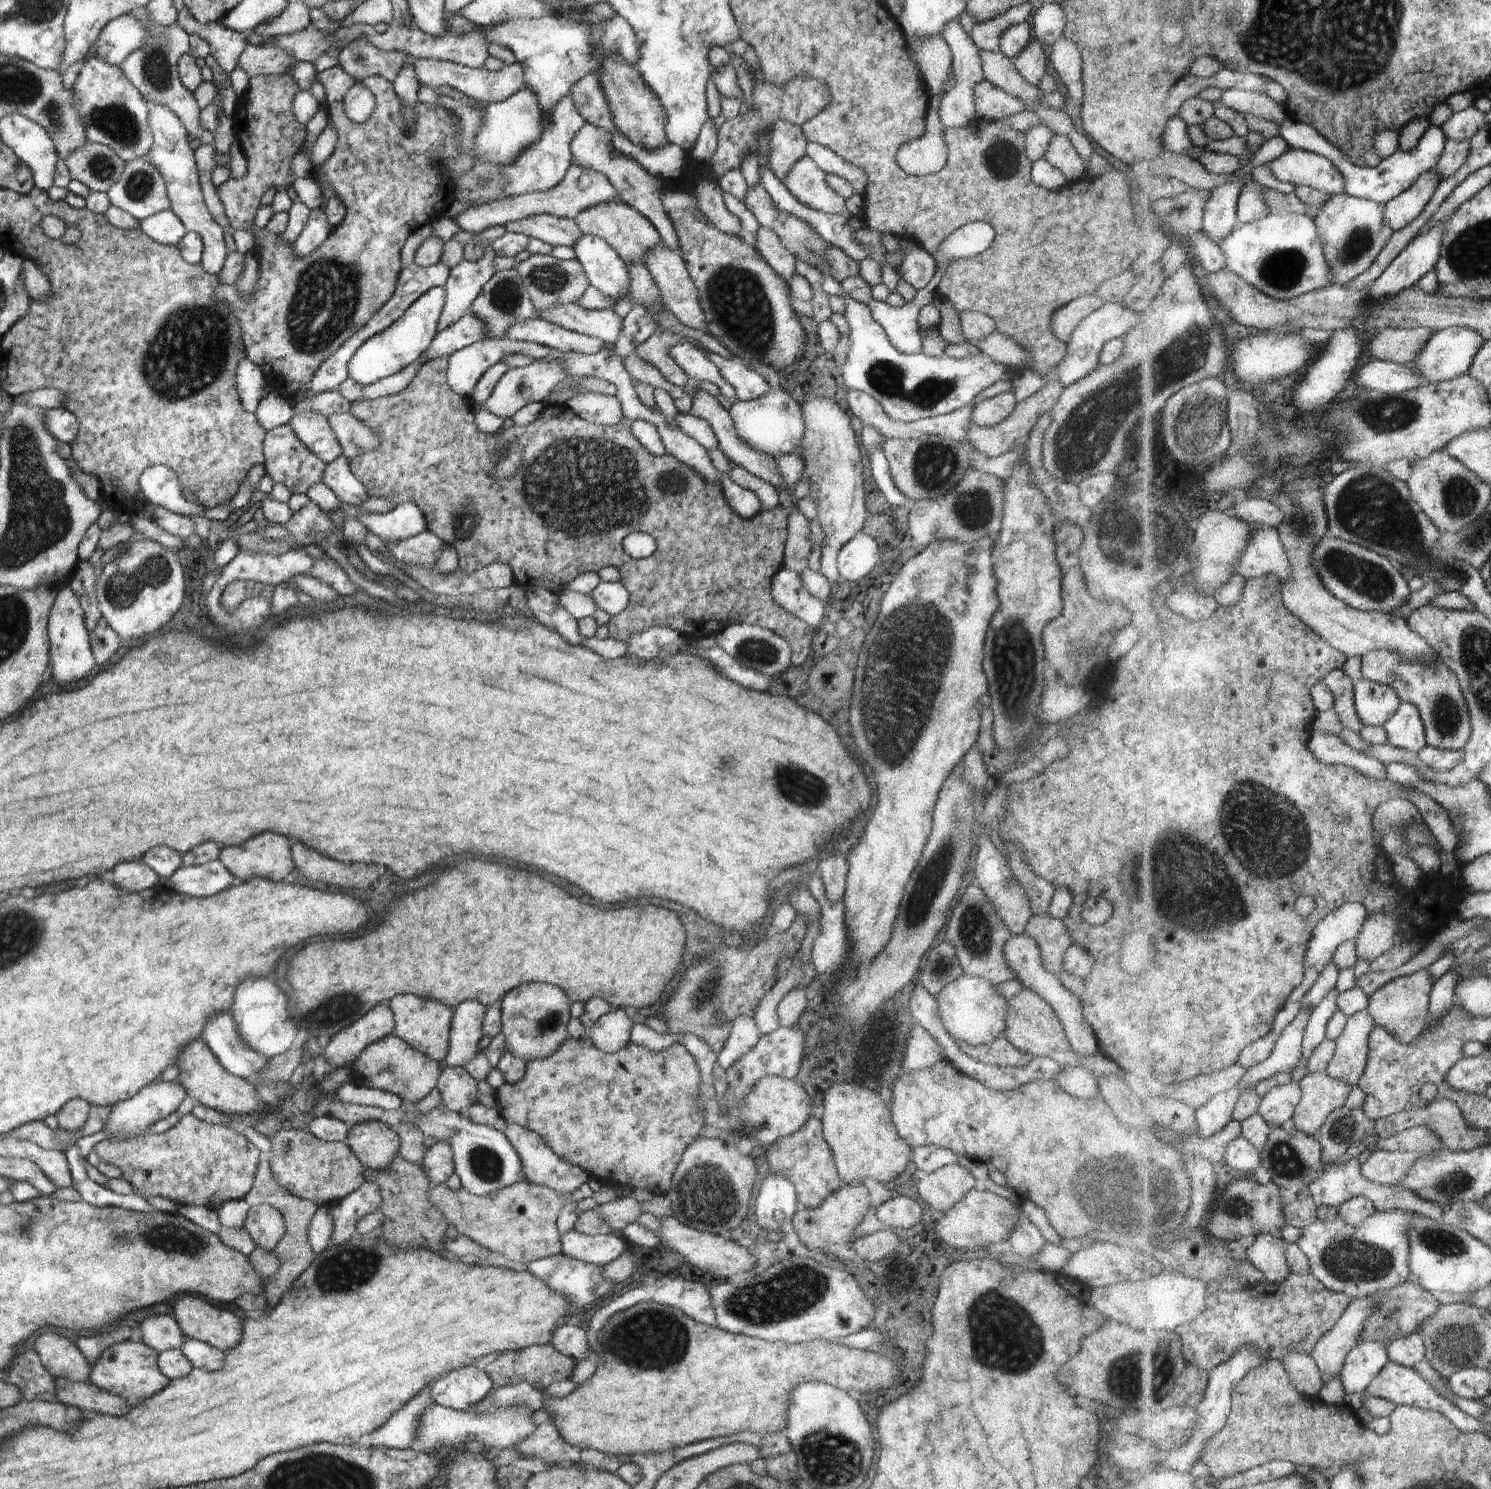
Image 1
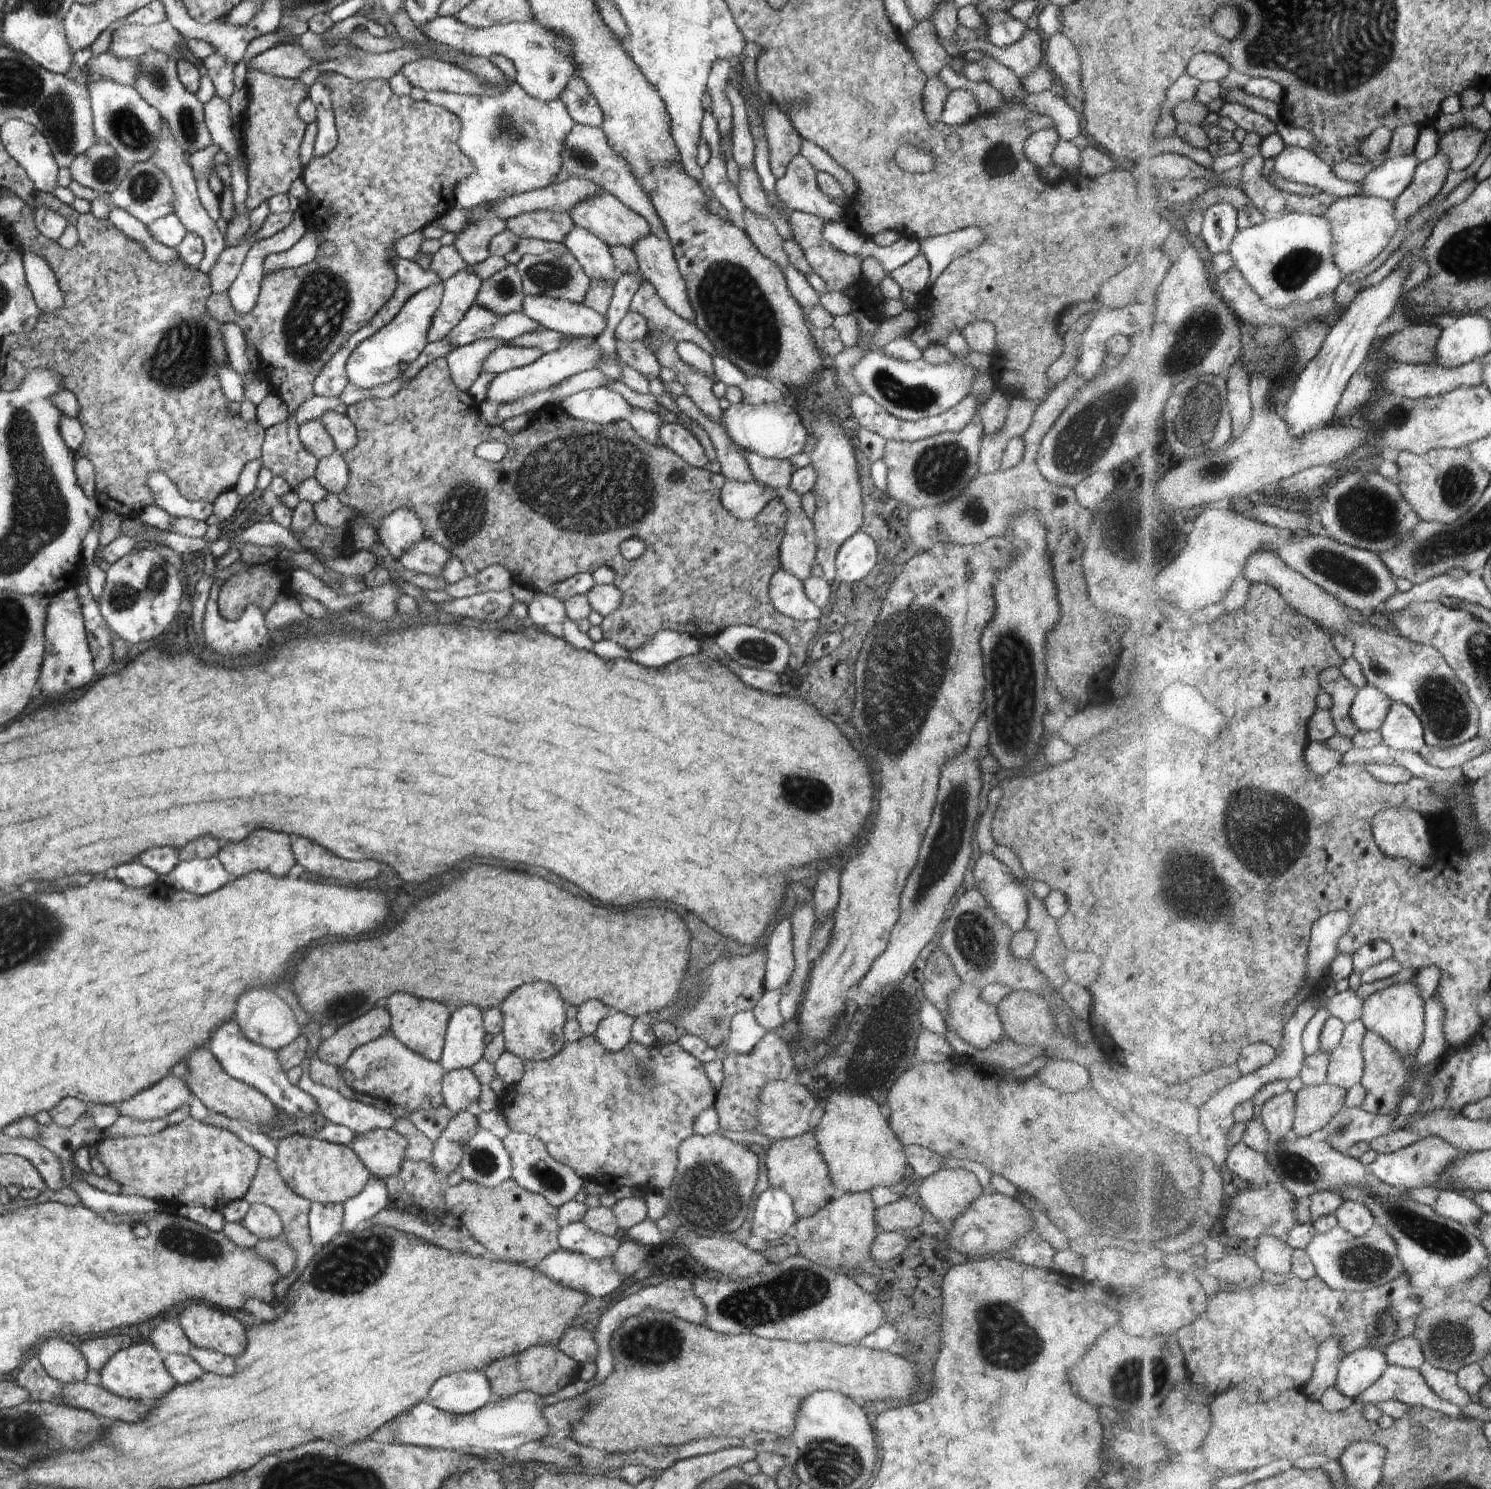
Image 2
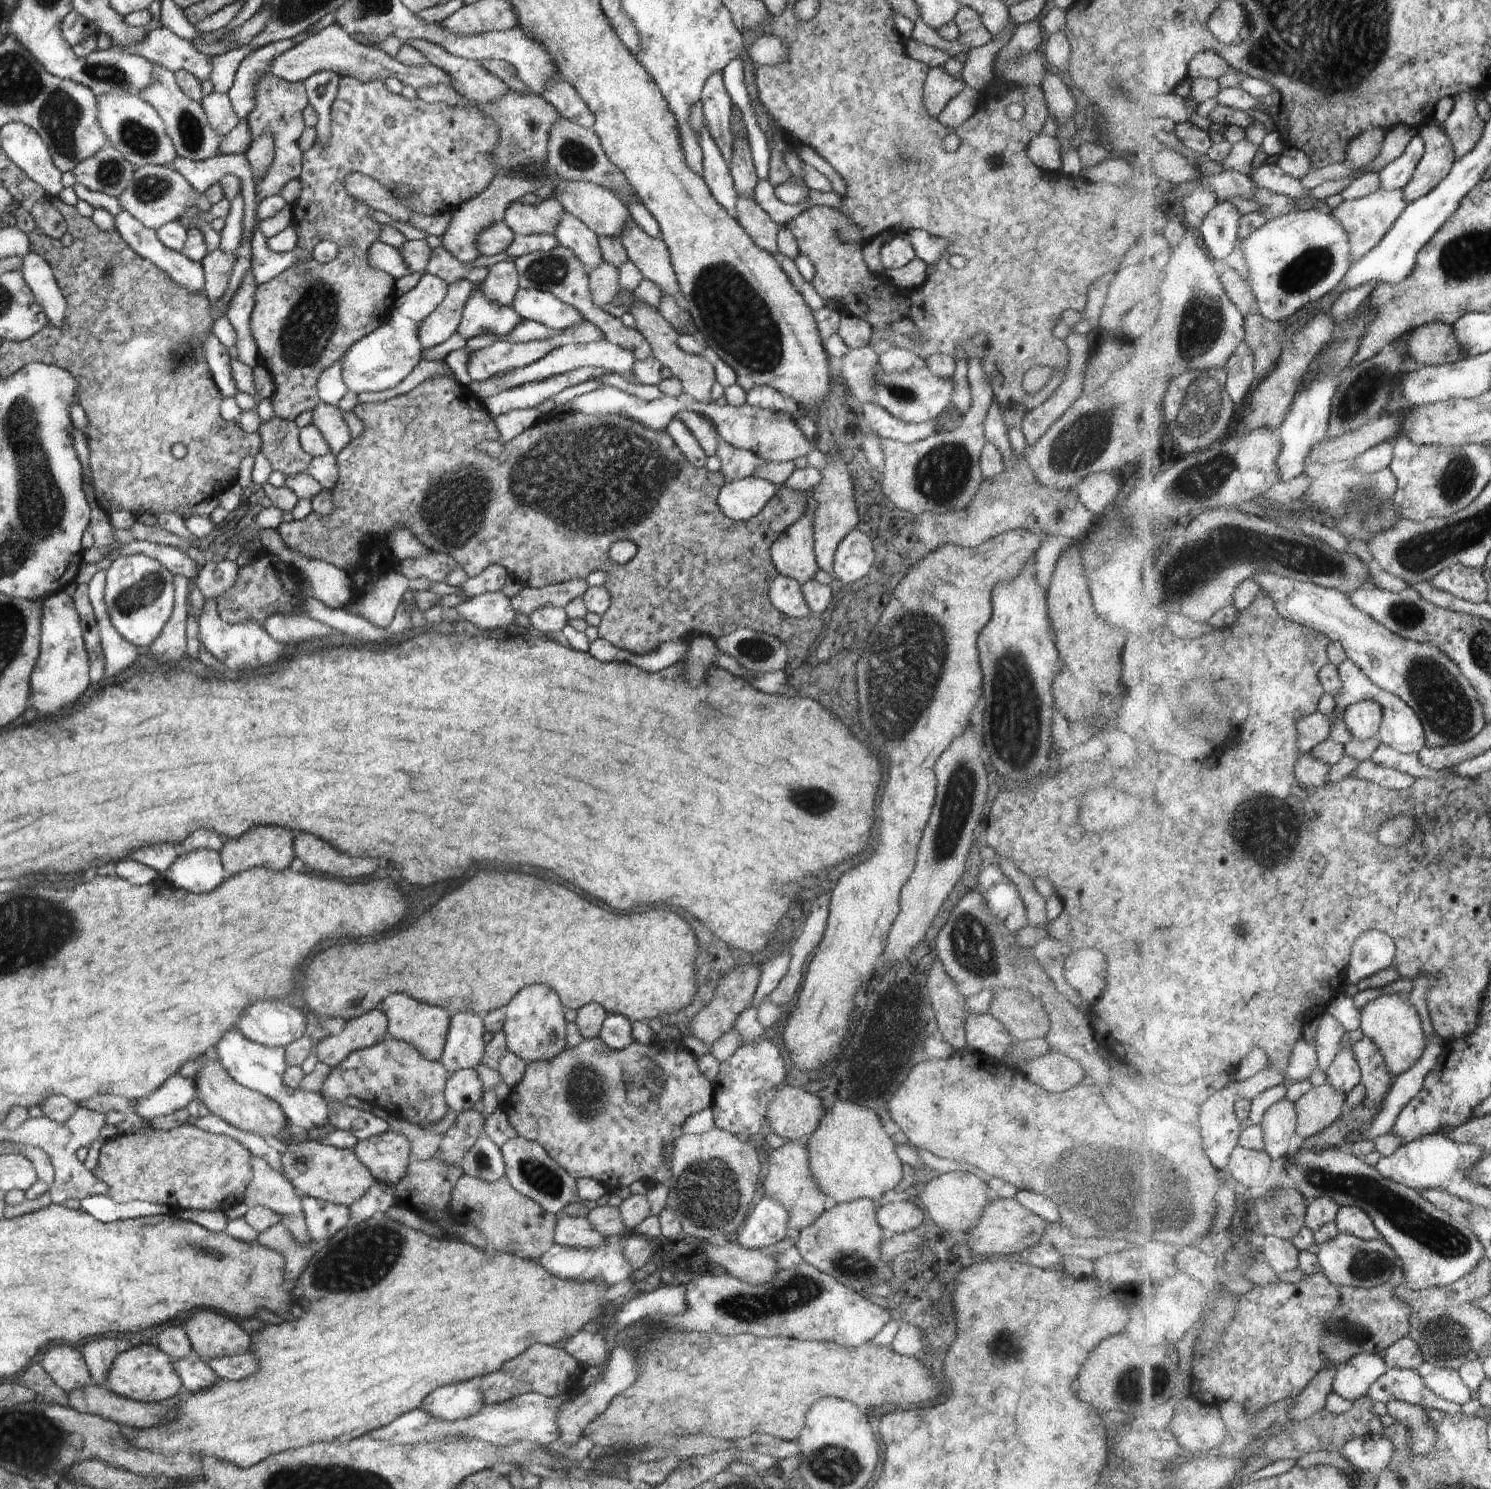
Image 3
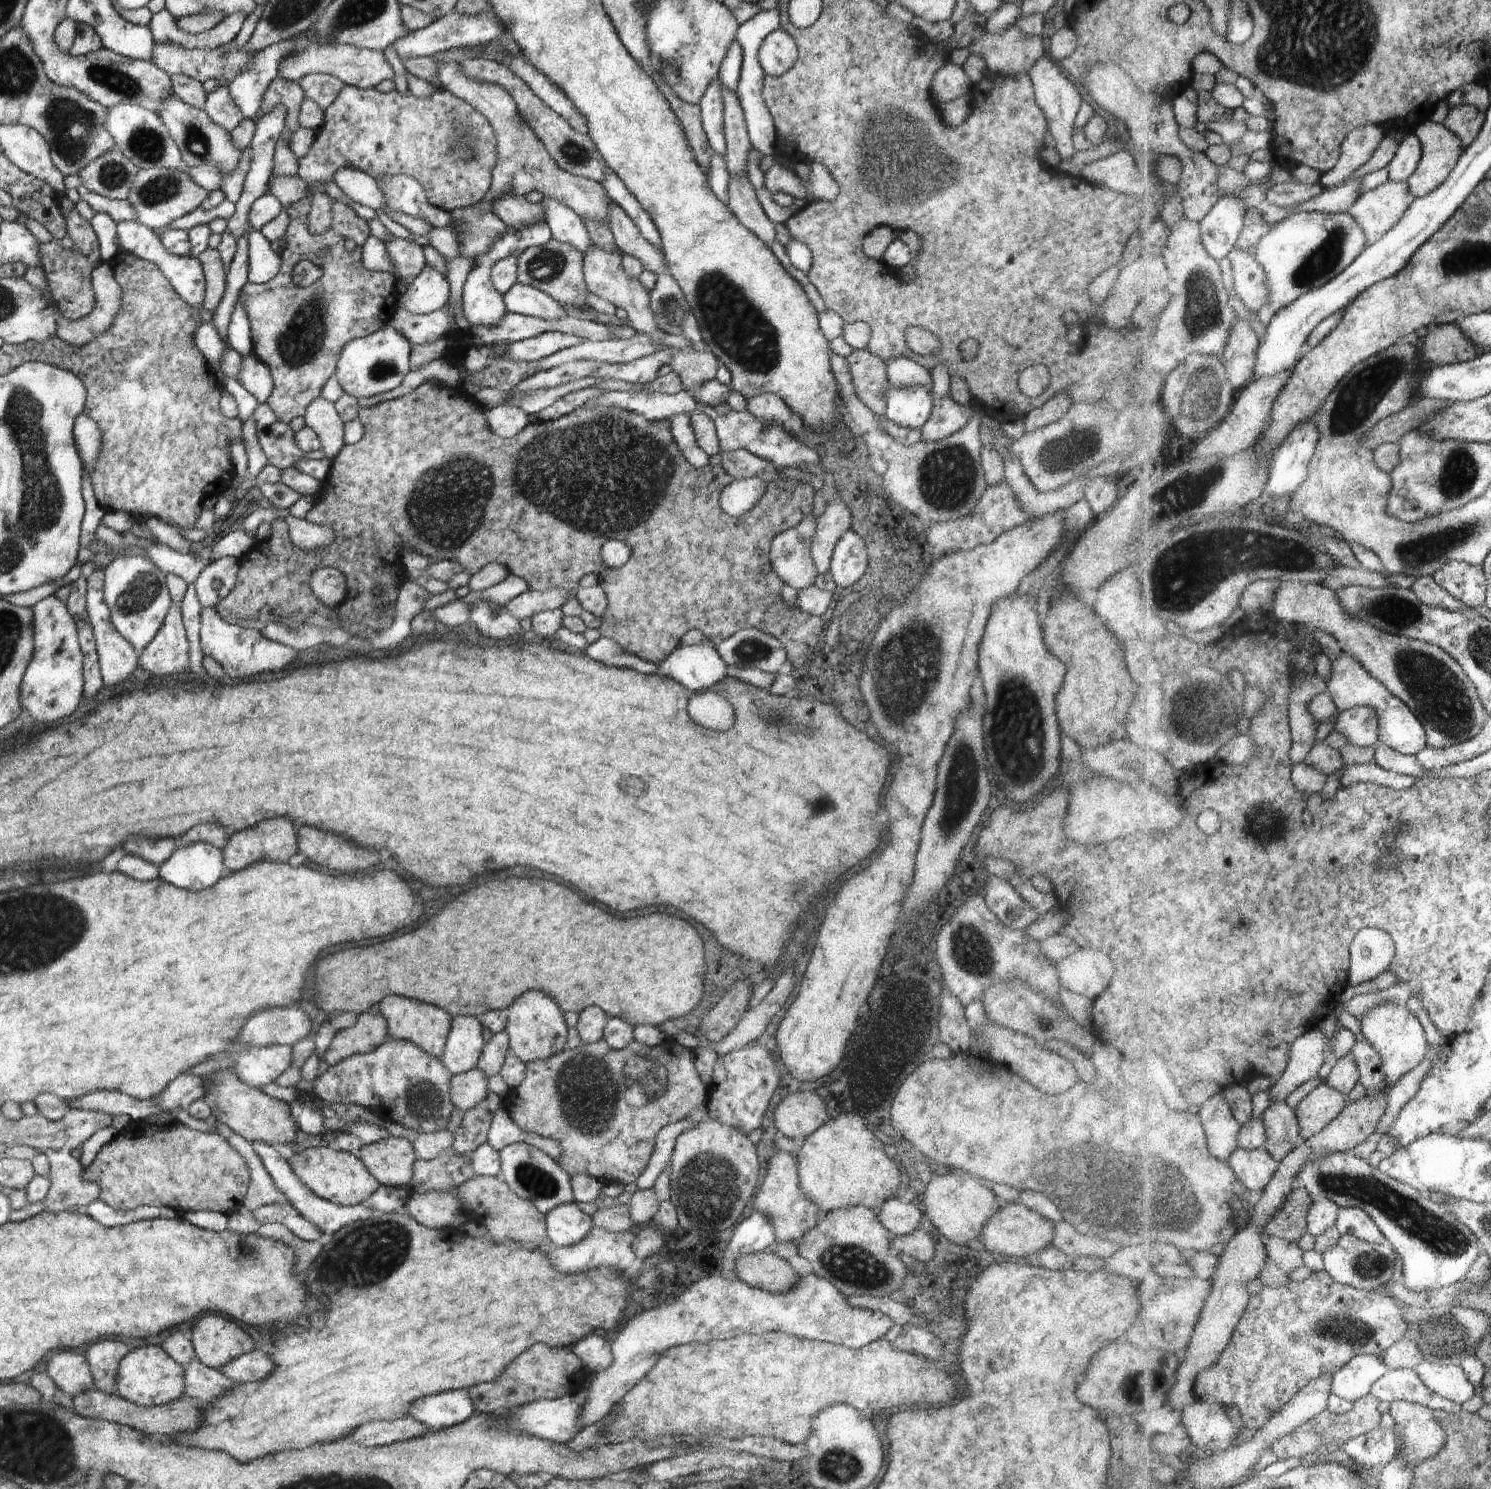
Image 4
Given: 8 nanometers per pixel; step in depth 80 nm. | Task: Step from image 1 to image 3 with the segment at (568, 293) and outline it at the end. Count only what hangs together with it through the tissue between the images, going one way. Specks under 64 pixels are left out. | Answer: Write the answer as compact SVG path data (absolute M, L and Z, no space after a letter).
M558 244L556 248L544 252L532 252L516 259L513 264L517 269L518 283L520 288L526 290L540 290L552 294L557 300L576 308L586 320L594 324L600 332L603 332L606 339L624 350L632 350L636 362L638 360L648 360L654 357L648 342L644 336L632 328L624 328L619 319L615 319L608 312L592 302L589 290L589 277L582 262L573 256L573 253L567 247Z

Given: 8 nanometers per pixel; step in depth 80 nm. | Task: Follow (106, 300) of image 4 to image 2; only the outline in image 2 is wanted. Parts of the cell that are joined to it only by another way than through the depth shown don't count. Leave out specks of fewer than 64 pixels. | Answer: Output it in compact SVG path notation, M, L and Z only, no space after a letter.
M26 251L23 252L23 269L36 306L42 313L57 313L64 300L50 265L38 254Z

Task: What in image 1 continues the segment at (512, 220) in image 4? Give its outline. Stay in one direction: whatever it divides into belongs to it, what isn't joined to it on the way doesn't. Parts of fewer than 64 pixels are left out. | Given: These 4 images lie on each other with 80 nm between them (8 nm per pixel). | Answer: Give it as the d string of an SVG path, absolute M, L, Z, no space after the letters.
M548 215L528 216L524 220L506 224L505 228L507 232L518 232L518 234L530 236L530 239L537 239L554 247L572 248L576 240L584 236L574 219Z

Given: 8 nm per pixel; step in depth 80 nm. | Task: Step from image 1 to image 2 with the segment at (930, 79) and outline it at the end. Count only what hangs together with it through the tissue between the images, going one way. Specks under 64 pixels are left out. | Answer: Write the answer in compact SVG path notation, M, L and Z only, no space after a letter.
M930 19L920 21L907 35L907 44L917 67L927 76L938 75L942 67L948 64L950 57L946 50L936 42L936 32Z

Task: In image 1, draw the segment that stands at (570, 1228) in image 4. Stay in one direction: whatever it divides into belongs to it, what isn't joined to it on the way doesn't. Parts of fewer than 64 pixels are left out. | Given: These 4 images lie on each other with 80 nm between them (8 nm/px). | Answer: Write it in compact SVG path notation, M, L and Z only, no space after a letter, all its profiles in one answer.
M573 1228L560 1238L565 1255L601 1267L616 1260L624 1249L630 1249L628 1242L617 1232L587 1235Z

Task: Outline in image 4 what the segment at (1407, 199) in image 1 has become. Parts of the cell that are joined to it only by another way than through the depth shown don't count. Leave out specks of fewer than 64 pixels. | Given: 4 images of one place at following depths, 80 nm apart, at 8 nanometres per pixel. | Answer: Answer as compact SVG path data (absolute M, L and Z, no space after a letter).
M1428 121L1416 134L1421 139L1424 157L1418 171L1409 179L1409 186L1414 196L1424 197L1447 183L1466 149L1461 138L1443 124Z

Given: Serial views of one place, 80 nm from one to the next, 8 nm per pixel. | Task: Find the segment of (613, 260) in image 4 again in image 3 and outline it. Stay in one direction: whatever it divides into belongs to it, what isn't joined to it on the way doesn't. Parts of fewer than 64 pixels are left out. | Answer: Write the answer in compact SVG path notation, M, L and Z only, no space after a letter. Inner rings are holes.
M604 261L598 268L591 270L589 277L589 290L592 302L603 308L612 303L618 294L618 272L612 264ZM634 293L630 294L628 299L625 299L625 303L620 305L621 307L628 306L628 313L632 316L636 316L636 325L638 331L644 336L646 342L650 346L656 360L662 364L663 368L670 370L670 373L676 380L680 382L683 393L692 396L696 402L702 402L702 404L714 404L712 400L712 386L717 382L714 376L714 370L712 368L712 359L710 355L706 355L705 358L698 358L698 356L690 356L686 352L682 352L678 348L678 332L668 324L662 316L648 304L640 302Z

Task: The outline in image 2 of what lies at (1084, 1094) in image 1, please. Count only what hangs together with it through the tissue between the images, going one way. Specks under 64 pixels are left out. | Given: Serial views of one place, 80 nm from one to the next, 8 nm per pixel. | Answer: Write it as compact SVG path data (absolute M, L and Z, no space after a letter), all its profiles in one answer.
M1058 1057L1050 1058L1045 1068L1034 1077L1050 1084L1058 1092L1076 1092L1090 1082L1086 1067Z

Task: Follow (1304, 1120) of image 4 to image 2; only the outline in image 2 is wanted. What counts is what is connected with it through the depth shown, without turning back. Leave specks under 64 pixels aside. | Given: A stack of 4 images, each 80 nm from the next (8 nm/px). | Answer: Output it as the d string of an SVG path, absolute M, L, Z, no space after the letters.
M1330 1082L1304 1084L1297 1093L1297 1119L1293 1133L1309 1137L1326 1128L1347 1106L1349 1090Z

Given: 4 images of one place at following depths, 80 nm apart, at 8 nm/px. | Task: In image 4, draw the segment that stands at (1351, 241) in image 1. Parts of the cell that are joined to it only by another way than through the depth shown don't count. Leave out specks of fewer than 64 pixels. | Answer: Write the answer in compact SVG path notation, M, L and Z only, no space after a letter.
M1389 181L1377 190L1364 193L1348 214L1352 214L1360 228L1364 228L1369 247L1379 243L1404 219L1416 198L1409 182Z

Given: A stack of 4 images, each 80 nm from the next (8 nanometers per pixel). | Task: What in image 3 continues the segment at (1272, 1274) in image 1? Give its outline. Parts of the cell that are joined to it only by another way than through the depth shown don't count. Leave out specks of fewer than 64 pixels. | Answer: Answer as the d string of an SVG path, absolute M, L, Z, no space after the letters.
M1266 1235L1264 1256L1274 1271L1282 1274L1300 1268L1300 1250L1291 1240L1285 1240L1275 1235Z

